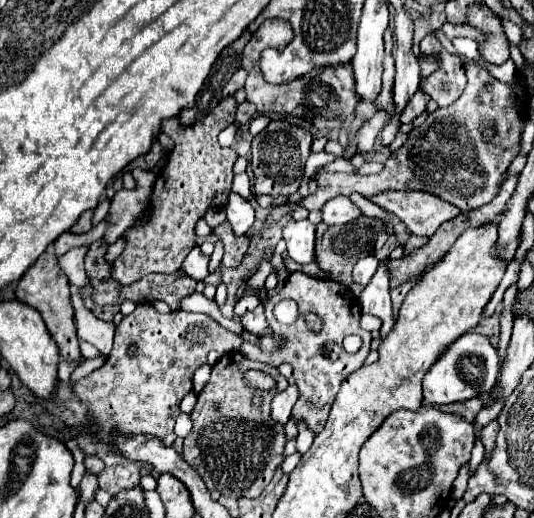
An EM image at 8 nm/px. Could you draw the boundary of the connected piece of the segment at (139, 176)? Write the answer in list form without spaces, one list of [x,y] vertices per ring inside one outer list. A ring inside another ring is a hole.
[[[135,169],[133,177],[137,181],[137,189],[133,189],[133,191],[121,189],[113,197],[113,205],[111,205],[109,215],[107,215],[107,219],[111,219],[111,227],[107,229],[107,233],[103,237],[107,243],[115,243],[115,239],[119,239],[127,231],[127,227],[149,205],[149,197],[151,197],[151,191],[153,191],[155,175],[151,171]]]

